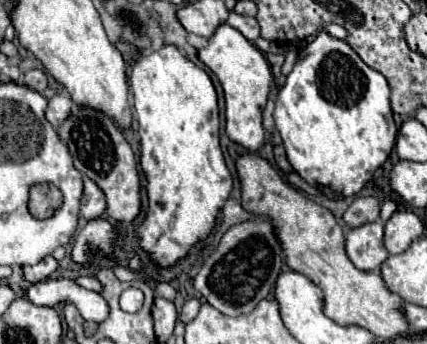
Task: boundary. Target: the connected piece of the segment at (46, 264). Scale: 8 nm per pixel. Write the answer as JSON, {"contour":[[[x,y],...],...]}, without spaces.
{"contour":[[[48,255],[46,259],[42,259],[42,261],[36,263],[36,265],[26,265],[26,267],[22,267],[22,273],[24,273],[26,281],[38,283],[38,281],[48,279],[56,269],[58,269],[58,261],[56,261],[52,255]]]}

